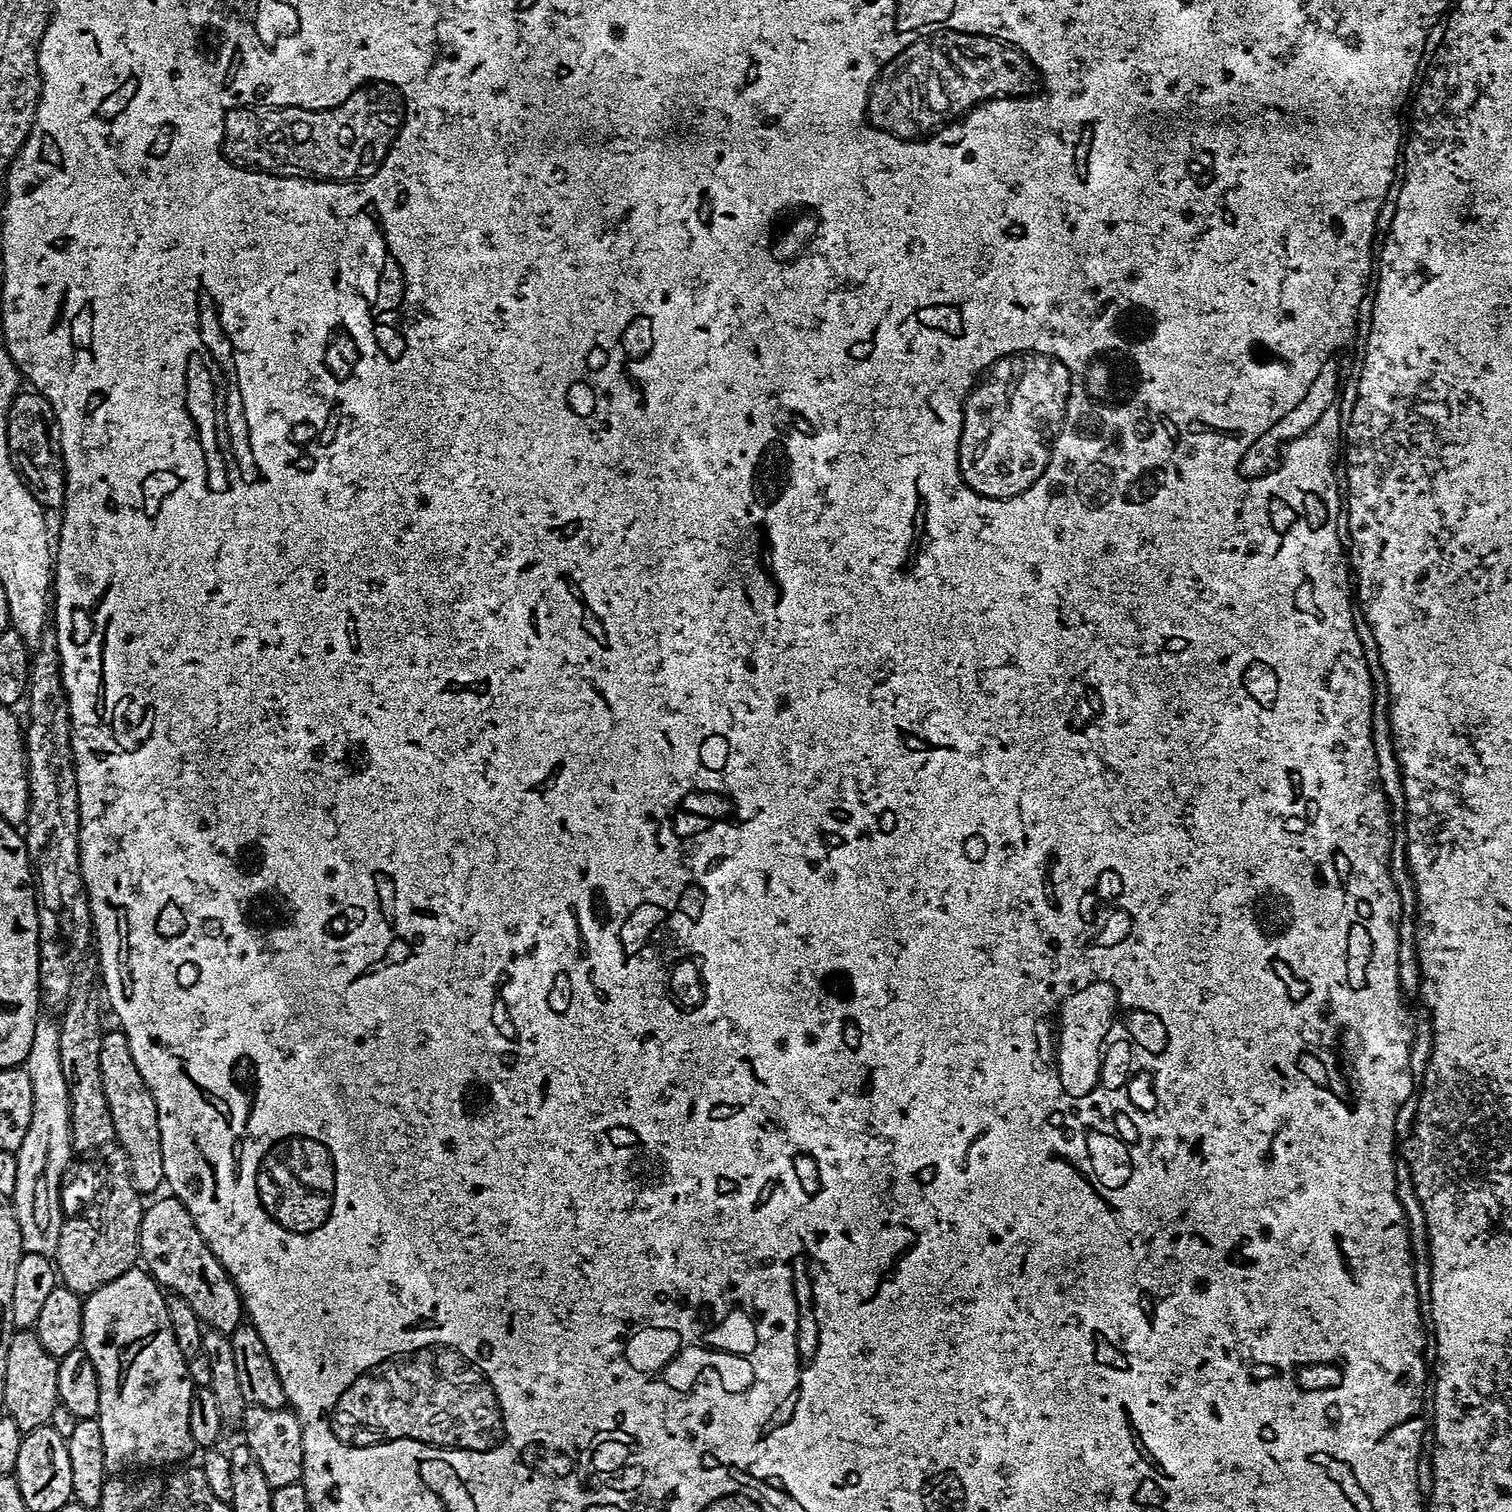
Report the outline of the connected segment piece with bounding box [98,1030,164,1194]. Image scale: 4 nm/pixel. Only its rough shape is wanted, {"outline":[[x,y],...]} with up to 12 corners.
{"outline":[[122,1030],[98,1066],[115,1143],[141,1194],[164,1184],[154,1094]]}

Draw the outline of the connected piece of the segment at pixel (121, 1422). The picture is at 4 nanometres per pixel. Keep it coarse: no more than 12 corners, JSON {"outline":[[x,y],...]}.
{"outline":[[143,1267],[83,1297],[106,1470],[194,1452],[193,1383]]}

